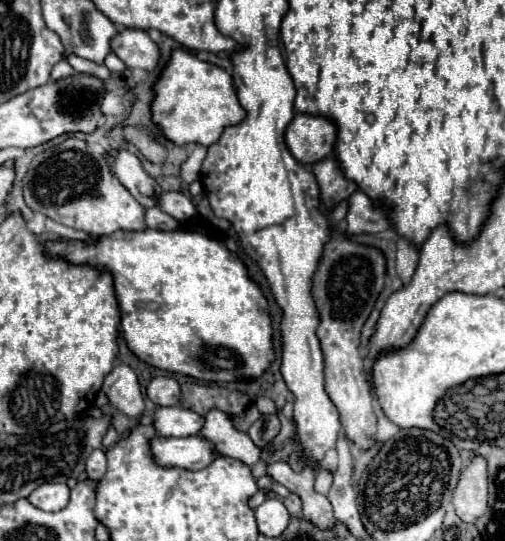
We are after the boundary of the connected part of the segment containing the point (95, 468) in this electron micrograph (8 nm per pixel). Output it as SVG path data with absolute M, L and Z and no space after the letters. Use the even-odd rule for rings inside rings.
M95 449L87 461L87 475L89 479L93 481L99 481L103 475L105 475L105 469L107 469L107 457L105 457L105 451L103 449Z

